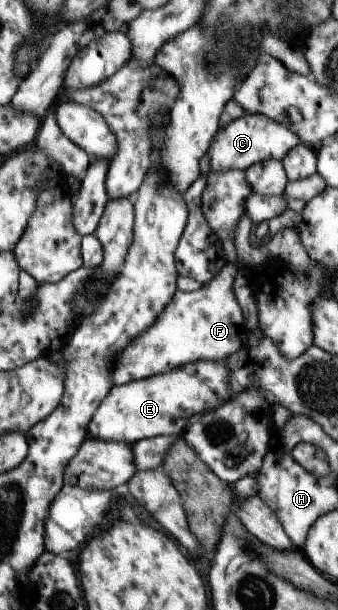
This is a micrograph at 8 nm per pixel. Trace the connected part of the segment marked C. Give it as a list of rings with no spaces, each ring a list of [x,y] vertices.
[[[246,115],[230,121],[226,127],[218,127],[214,137],[206,149],[210,171],[220,173],[228,169],[245,170],[253,163],[262,163],[266,160],[281,161],[281,159],[296,145],[300,139],[283,125],[264,117],[264,115]]]

